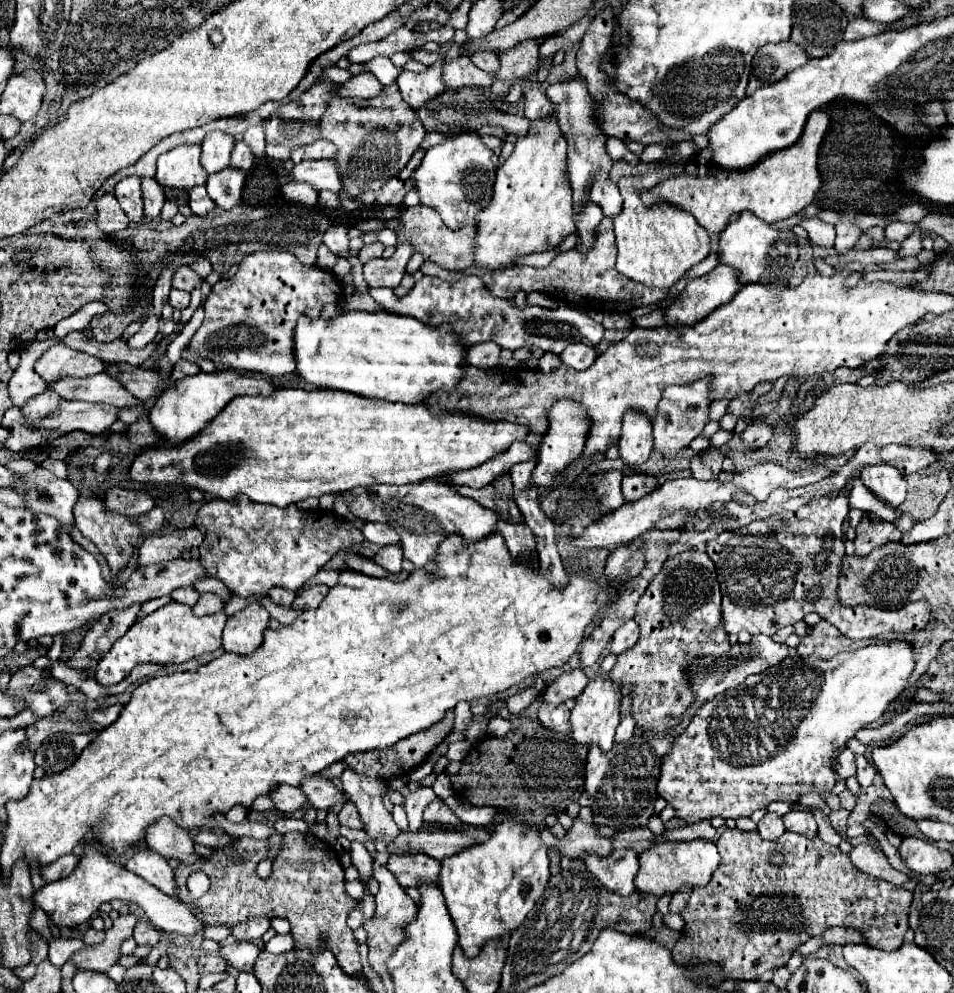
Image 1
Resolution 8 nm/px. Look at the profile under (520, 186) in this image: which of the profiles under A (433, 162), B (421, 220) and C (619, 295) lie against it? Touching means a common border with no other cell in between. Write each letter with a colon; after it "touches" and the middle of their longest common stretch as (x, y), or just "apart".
A: touches (490, 199)
B: touches (475, 246)
C: touches (495, 269)

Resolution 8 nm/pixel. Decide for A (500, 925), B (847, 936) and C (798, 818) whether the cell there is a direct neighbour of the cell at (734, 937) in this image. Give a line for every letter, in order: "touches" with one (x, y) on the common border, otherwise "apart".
A: apart
B: touches (846, 927)
C: touches (801, 834)

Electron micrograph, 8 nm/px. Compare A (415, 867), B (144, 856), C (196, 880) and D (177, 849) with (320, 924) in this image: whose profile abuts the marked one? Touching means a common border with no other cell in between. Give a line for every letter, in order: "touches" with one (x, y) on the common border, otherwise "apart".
A: apart
B: touches (174, 882)
C: touches (208, 887)
D: touches (190, 863)

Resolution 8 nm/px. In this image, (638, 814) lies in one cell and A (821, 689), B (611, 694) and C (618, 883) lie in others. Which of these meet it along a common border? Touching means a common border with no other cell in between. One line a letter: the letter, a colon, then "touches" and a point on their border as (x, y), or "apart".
A: touches (662, 764)
B: touches (601, 748)
C: apart

